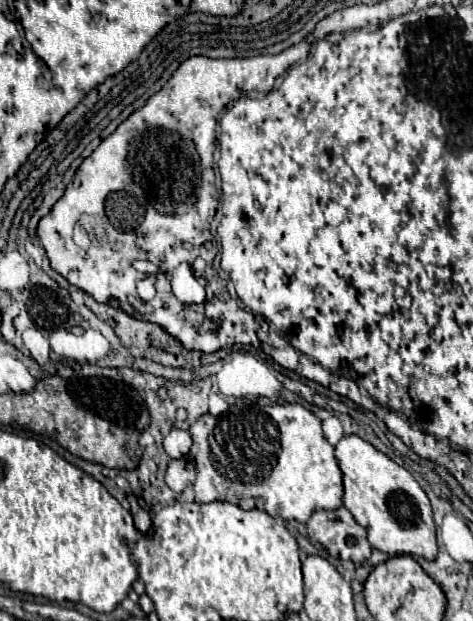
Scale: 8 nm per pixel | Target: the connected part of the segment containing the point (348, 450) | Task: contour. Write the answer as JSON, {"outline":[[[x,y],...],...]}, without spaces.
{"outline":[[[356,434],[344,436],[334,454],[344,478],[344,506],[366,528],[370,546],[390,556],[408,554],[432,562],[438,554],[436,526],[430,500],[414,476]]]}

